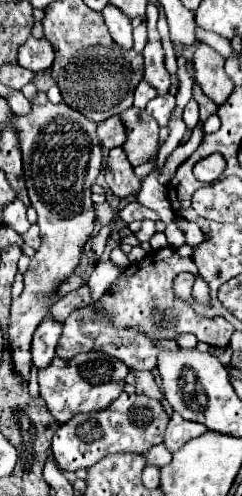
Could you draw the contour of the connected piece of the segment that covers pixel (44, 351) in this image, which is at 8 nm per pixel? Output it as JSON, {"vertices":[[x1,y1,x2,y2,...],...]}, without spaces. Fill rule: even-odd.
{"vertices":[[46,317,38,325,32,341,32,361,36,369,44,369,50,365,50,361,54,359,60,333,62,333,62,323,54,323,54,319,50,317]]}

